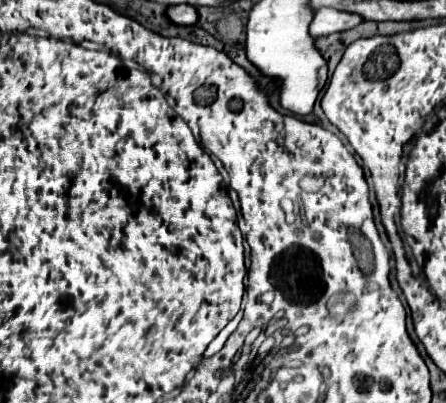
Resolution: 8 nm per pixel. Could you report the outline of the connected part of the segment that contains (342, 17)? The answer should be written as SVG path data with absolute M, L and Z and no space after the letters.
M319 9L311 21L309 33L313 37L321 37L321 35L329 35L329 33L339 33L339 31L347 31L353 29L357 23L363 23L361 17L357 17L357 13L345 13L339 9Z

